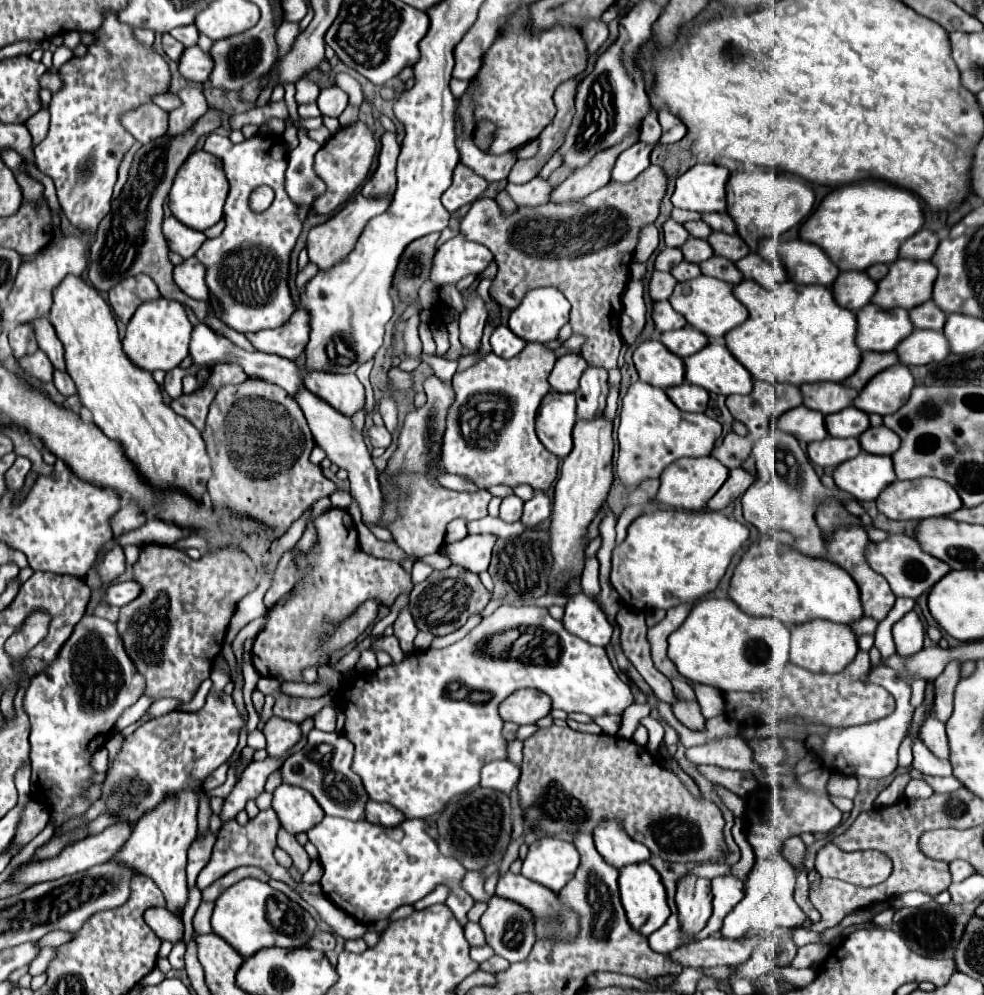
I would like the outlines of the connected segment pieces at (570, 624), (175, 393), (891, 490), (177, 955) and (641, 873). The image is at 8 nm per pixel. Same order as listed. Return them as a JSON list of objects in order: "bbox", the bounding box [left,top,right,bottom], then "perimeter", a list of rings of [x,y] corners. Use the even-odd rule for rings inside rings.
[{"bbox":[563,593,613,647],"perimeter":[[[585,593],[571,597],[571,601],[565,605],[563,627],[571,635],[591,645],[607,647],[611,643],[611,633],[613,633],[611,623],[607,621],[601,607]]]},{"bbox":[163,365,199,399],"perimeter":[[[191,365],[189,369],[175,367],[173,371],[169,371],[169,373],[165,375],[165,383],[163,383],[163,387],[165,387],[165,391],[169,393],[169,397],[171,397],[171,399],[179,399],[179,397],[183,395],[183,385],[181,385],[183,375],[185,375],[185,373],[195,375],[195,371],[197,371],[197,369],[199,369],[197,365]]]},{"bbox":[875,477,963,521],"perimeter":[[[935,477],[915,479],[915,481],[895,481],[893,485],[889,485],[881,491],[881,495],[877,497],[875,503],[877,503],[879,513],[883,513],[889,519],[897,519],[897,521],[903,521],[903,519],[921,521],[921,519],[929,519],[929,517],[943,517],[943,515],[949,515],[963,507],[955,489],[949,483],[935,479]]]},{"bbox":[169,941,185,969],"perimeter":[[[179,941],[177,945],[173,945],[173,949],[171,949],[171,953],[169,953],[169,963],[171,963],[173,969],[185,969],[183,955],[185,955],[185,943]]]},{"bbox":[619,861,671,935],"perimeter":[[[647,861],[637,865],[627,865],[625,869],[619,871],[619,893],[621,893],[621,903],[625,907],[631,927],[641,931],[643,935],[651,935],[653,931],[657,931],[671,915],[661,877]]]}]

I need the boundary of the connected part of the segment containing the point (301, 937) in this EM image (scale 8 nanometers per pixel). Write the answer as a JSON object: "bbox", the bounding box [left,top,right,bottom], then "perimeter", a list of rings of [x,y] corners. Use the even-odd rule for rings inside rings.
{"bbox":[211,879,319,959],"perimeter":[[[243,879],[223,891],[215,901],[211,927],[213,933],[223,937],[245,959],[265,947],[307,947],[309,939],[319,931],[317,921],[299,903],[291,901],[285,893],[275,891],[259,879]]]}

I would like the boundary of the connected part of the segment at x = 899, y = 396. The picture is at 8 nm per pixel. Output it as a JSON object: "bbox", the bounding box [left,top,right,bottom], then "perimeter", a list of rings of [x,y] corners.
{"bbox":[853,365,915,415],"perimeter":[[[893,365],[893,369],[885,369],[865,385],[865,389],[857,395],[853,405],[865,413],[891,415],[909,399],[915,387],[913,375],[907,365]]]}

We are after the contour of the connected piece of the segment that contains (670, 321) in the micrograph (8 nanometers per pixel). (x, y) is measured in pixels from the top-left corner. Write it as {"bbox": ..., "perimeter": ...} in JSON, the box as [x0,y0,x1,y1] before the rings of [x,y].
{"bbox":[653,301,687,333],"perimeter":[[[659,301],[653,305],[653,321],[655,321],[655,329],[657,333],[665,333],[671,329],[681,329],[687,325],[685,317],[681,313],[677,313],[669,301]]]}

